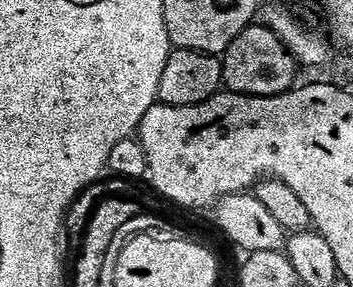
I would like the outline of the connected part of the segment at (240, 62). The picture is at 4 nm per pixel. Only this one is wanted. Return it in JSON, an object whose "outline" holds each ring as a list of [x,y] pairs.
{"outline":[[[257,22],[245,28],[243,34],[239,34],[235,42],[231,42],[223,56],[227,62],[221,65],[221,79],[228,91],[244,96],[278,96],[292,92],[298,83],[297,60],[287,50],[284,39],[276,36],[273,29],[264,23]]]}

